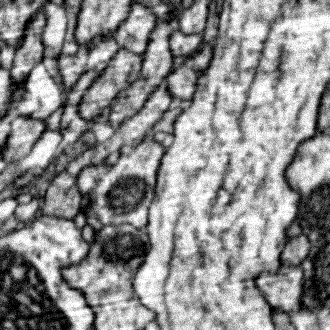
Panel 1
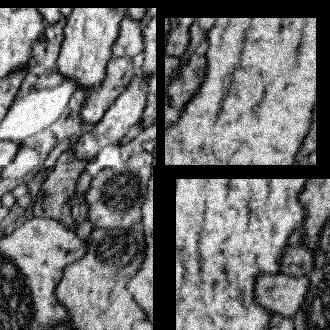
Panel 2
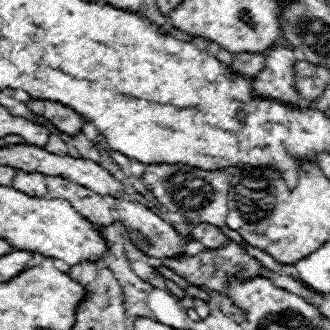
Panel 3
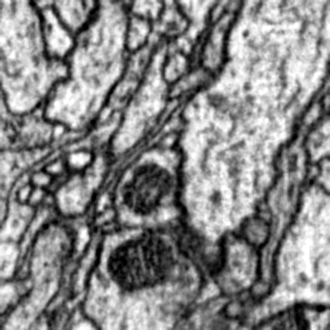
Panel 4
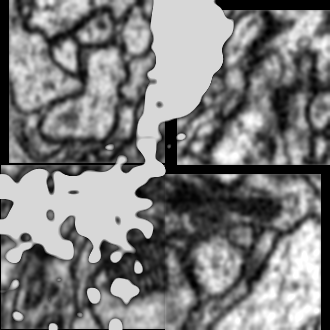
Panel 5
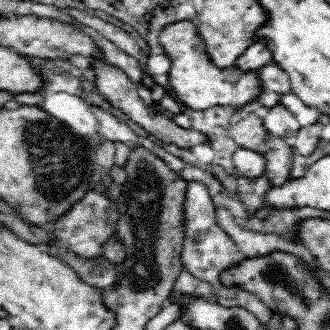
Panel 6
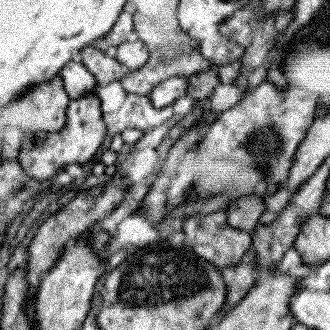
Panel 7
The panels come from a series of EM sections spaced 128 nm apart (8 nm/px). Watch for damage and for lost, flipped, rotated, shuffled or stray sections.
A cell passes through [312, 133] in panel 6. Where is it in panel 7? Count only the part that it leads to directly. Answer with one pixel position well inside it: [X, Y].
[152, 36]

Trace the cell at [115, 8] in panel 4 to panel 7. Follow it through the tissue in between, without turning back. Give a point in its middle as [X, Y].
[43, 154]

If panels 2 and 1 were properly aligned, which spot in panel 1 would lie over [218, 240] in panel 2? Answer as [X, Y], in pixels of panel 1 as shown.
[208, 226]

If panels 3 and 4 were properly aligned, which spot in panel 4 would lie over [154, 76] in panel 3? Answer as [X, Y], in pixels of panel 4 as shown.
[253, 149]

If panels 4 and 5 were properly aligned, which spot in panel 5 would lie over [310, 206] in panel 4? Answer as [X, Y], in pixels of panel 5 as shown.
[300, 214]

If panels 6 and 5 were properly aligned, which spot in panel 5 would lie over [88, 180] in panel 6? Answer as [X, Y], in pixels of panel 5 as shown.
[165, 251]

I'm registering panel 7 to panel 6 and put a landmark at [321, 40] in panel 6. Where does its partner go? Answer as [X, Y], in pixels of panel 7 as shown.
[53, 0]

